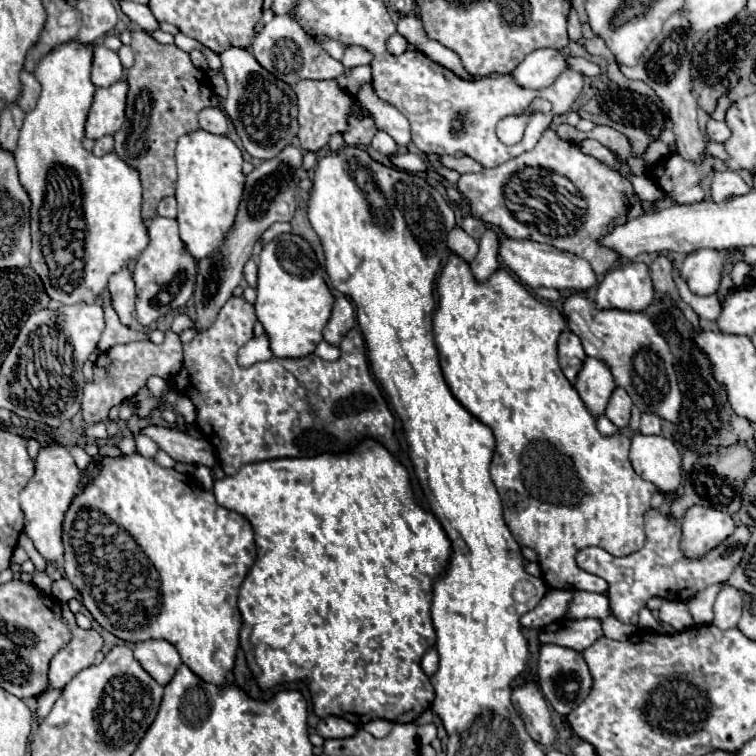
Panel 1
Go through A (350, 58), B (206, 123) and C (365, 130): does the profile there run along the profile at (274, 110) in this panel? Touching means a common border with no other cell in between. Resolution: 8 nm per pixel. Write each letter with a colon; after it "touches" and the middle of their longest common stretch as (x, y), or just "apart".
A: apart
B: touches (224, 113)
C: apart

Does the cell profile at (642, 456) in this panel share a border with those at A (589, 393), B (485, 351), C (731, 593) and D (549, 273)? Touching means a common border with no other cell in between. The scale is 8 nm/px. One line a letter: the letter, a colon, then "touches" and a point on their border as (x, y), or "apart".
A: apart
B: touches (635, 471)
C: apart
D: apart

